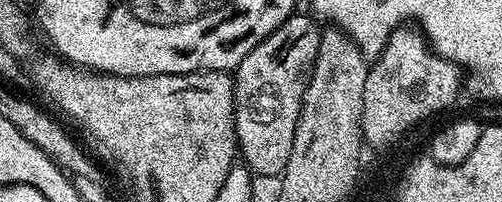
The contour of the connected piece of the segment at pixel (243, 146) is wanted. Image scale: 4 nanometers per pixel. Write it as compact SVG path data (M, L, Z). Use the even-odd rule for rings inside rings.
M290 16L280 23L272 35L252 47L248 55L233 70L234 133L238 136L237 152L245 168L255 178L277 178L286 170L288 155L296 139L296 127L302 110L304 91L310 82L316 51L320 51L323 30L313 16Z

